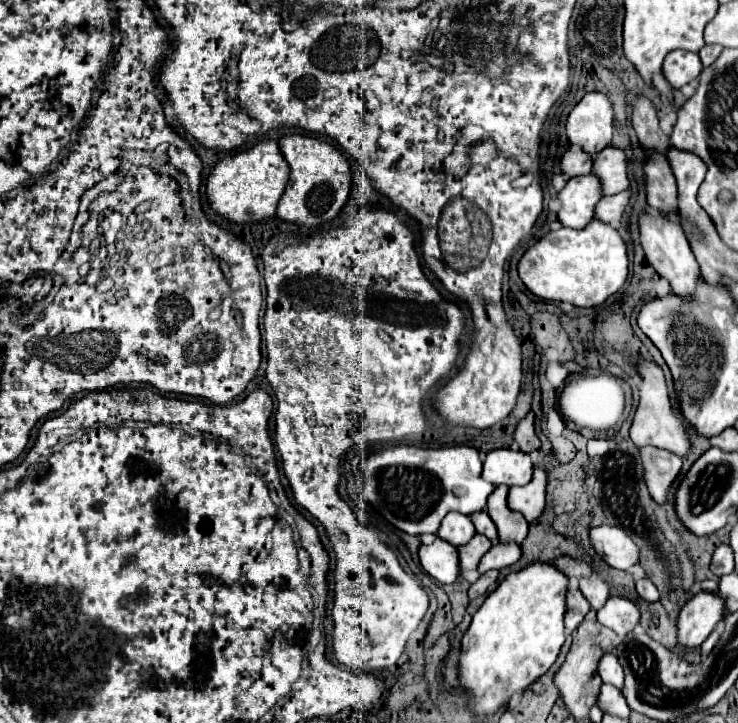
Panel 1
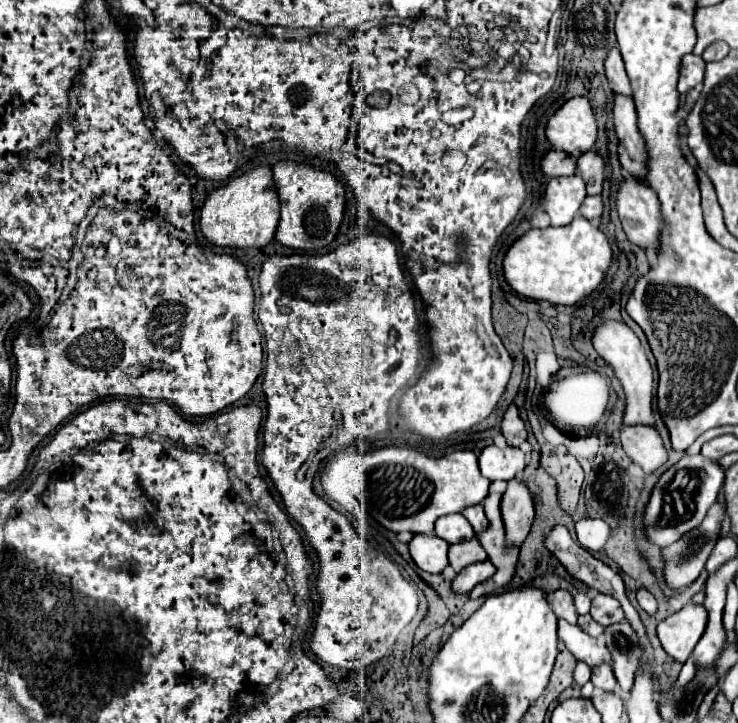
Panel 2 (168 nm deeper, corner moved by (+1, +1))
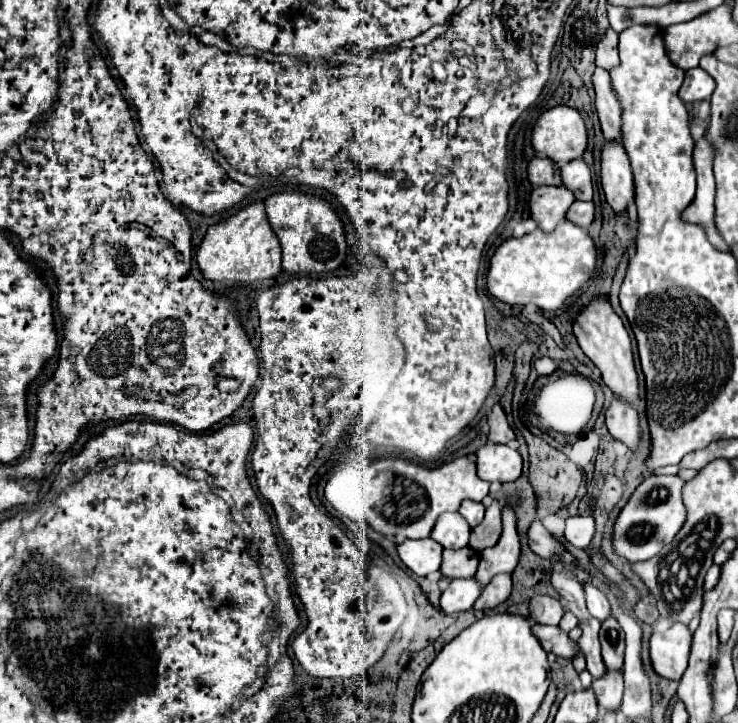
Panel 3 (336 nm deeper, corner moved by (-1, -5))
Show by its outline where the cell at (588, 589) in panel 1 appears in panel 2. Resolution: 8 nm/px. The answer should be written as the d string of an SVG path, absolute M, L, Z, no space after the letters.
M577 591L577 593L575 593L575 607L577 607L579 615L589 613L589 609L591 609L591 599L585 595L585 591Z

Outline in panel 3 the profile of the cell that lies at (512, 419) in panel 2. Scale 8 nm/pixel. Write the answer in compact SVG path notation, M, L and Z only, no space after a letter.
M499 403L493 405L491 413L487 415L487 423L489 423L489 433L487 433L489 441L493 441L493 443L511 443L515 439L515 433L509 427L507 417L505 417Z

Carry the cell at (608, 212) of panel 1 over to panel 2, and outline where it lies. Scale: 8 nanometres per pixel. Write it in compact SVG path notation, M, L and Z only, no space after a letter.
M601 195L587 197L585 203L581 205L581 215L587 217L589 221L601 221L601 215L603 215L603 197Z

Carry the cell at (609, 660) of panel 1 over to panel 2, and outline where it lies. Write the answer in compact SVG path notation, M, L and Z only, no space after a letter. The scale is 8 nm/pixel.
M559 621L559 639L567 645L567 649L575 655L577 661L585 661L589 667L597 667L603 663L613 665L613 659L609 655L605 641L589 637L577 625Z

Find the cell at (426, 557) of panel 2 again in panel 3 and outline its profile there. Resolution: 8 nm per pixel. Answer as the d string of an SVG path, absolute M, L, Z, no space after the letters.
M431 537L427 539L405 539L403 543L397 545L399 559L415 573L415 575L427 575L439 569L441 565L441 551L443 547L433 541Z

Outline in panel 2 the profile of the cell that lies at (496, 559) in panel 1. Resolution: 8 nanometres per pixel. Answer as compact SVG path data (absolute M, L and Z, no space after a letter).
M489 559L483 561L483 563L471 563L469 567L465 567L465 569L455 577L455 581L453 581L453 591L455 591L455 593L471 593L471 589L473 589L477 583L489 579L495 571L497 571L497 567L495 567Z

